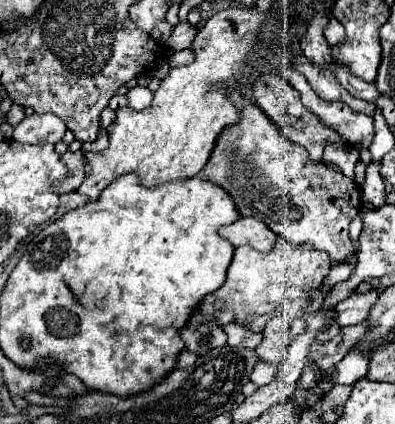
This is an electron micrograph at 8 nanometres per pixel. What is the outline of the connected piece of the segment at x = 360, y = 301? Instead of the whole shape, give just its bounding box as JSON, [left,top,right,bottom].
[335,290,379,326]

